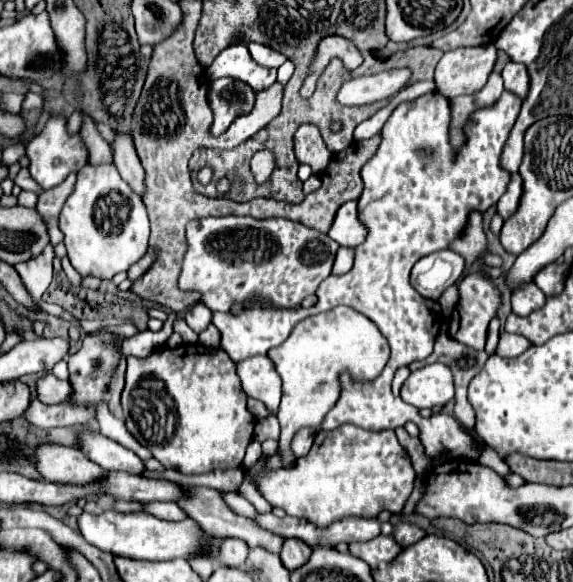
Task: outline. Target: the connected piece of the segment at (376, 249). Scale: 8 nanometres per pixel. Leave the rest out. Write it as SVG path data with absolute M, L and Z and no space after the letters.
M428 92L412 102L402 102L382 128L382 144L376 156L362 168L364 192L358 200L358 214L368 226L368 238L356 248L352 270L342 276L328 276L316 292L318 304L308 310L284 310L256 302L244 306L238 314L212 312L212 324L222 334L220 348L236 364L252 356L264 356L270 348L280 346L290 336L296 322L306 316L332 310L340 304L368 316L388 340L392 354L382 374L374 382L366 384L352 382L350 376L342 374L340 382L344 382L344 392L336 406L326 414L322 426L300 428L294 434L290 450L296 458L310 452L316 434L322 430L334 430L342 424L356 424L366 430L386 430L404 426L406 422L414 422L420 428L420 440L430 458L434 458L442 448L452 450L454 458L478 458L478 440L456 424L452 416L440 412L430 418L422 418L418 408L406 404L390 392L390 384L400 366L408 366L410 362L424 360L432 354L440 328L438 304L434 300L426 300L412 288L410 270L422 256L448 248L448 242L462 232L472 208L484 212L504 194L510 172L500 166L500 158L506 138L510 136L510 128L520 112L516 106L520 106L520 100L514 94L504 92L502 100L498 100L494 108L474 112L474 118L470 118L466 128L468 144L458 156L454 156L448 144L450 102L440 92Z

